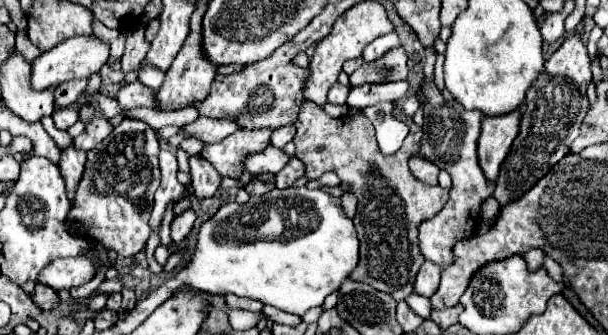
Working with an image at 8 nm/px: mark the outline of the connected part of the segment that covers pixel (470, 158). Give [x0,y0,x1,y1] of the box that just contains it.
[417,78,493,268]

